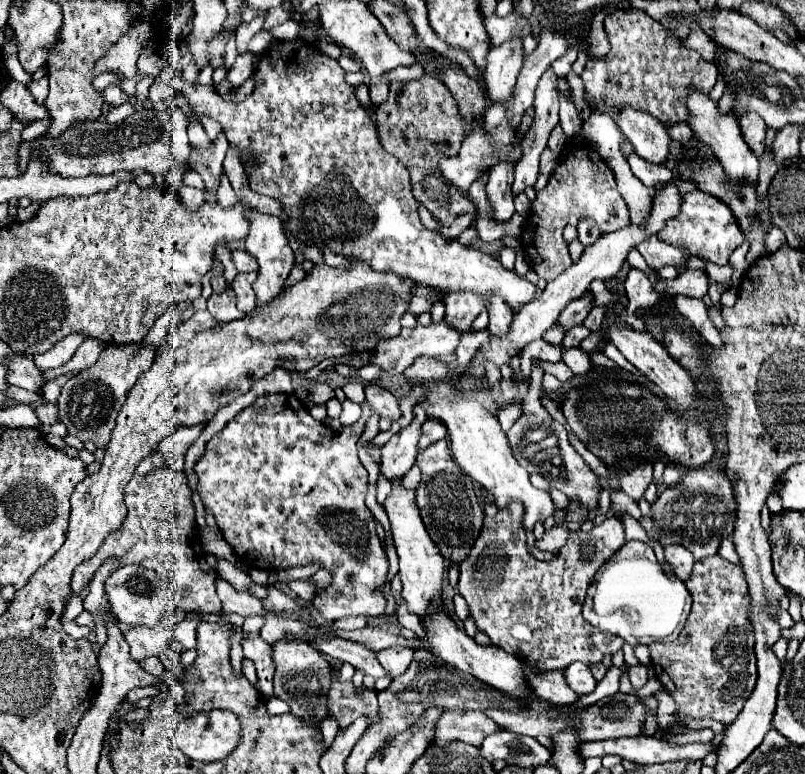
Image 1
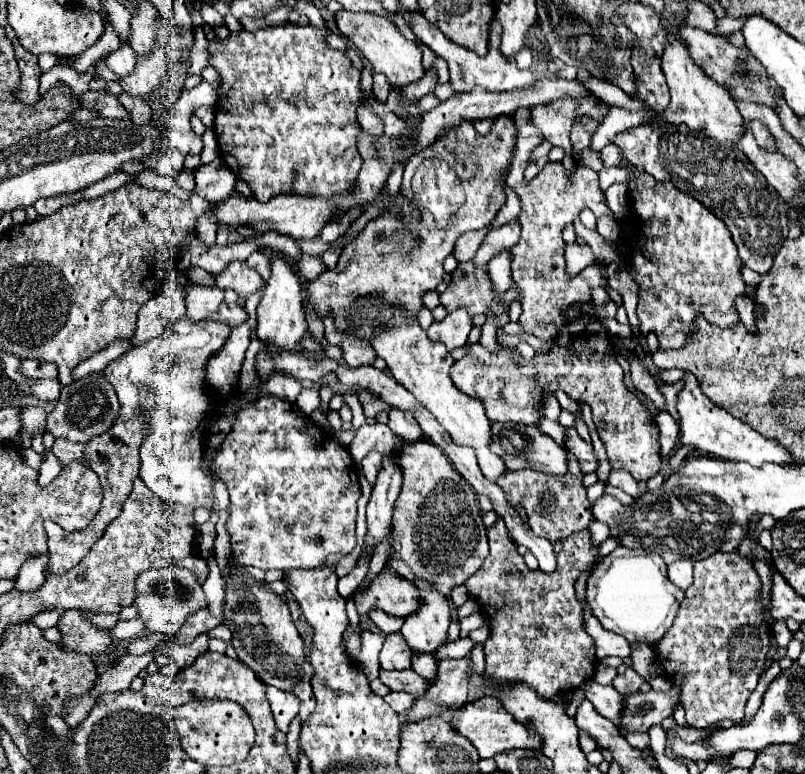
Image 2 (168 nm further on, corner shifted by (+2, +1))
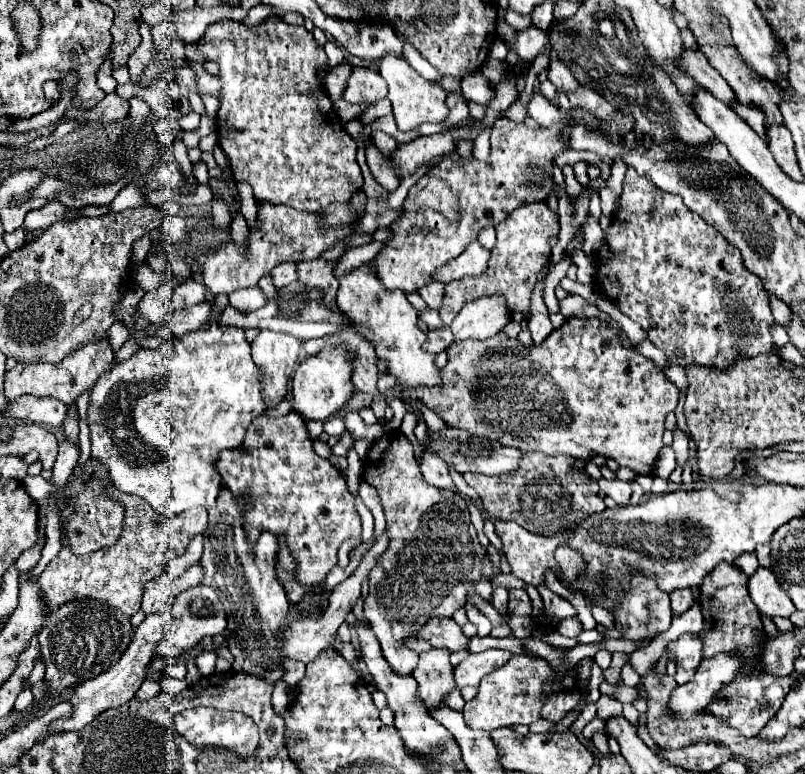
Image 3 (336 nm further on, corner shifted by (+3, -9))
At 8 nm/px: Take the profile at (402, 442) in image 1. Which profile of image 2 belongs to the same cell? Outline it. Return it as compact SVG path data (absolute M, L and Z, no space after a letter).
M385 455L383 465L377 473L371 499L367 503L367 553L373 553L373 547L387 535L393 515L393 505L399 497L403 485L403 475L399 465L395 465L395 455Z

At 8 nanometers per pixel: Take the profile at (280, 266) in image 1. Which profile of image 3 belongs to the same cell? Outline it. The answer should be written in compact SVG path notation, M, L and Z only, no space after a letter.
M260 331L252 343L252 359L262 369L262 399L274 409L290 395L290 375L296 371L300 341L290 335Z

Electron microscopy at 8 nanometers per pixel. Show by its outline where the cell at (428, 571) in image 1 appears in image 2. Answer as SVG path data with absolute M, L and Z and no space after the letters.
M413 583L419 595L419 609L405 617L401 633L409 647L417 651L433 653L447 641L447 627L451 621L449 601L435 587L421 589Z

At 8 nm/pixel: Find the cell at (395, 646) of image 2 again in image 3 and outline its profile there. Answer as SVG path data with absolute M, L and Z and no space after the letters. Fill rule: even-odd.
M381 394L374 396L371 408L377 418L377 422L384 427L384 433L372 443L366 459L364 459L364 471L362 477L378 491L388 527L388 549L386 553L382 553L382 557L378 559L378 563L370 569L370 593L364 601L364 617L370 621L372 631L376 633L380 645L382 645L382 653L386 657L386 661L392 665L394 671L408 675L414 671L416 663L418 663L418 653L412 651L410 647L406 647L408 639L416 639L418 637L418 623L424 623L426 619L432 617L452 617L458 609L464 607L466 603L466 589L470 585L470 581L478 583L478 587L482 587L486 583L486 589L490 585L490 581L480 581L482 575L482 545L478 541L476 529L470 521L470 513L466 507L466 501L462 495L454 495L450 491L432 487L424 481L420 467L414 459L414 449L410 439L400 431L400 429L388 429L388 421L384 418L387 402ZM420 609L430 609L430 615L426 615Z

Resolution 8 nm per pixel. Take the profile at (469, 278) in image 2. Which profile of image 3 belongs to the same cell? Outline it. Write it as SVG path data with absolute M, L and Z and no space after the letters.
M528 203L528 205L518 207L514 213L510 213L506 217L506 221L502 221L496 227L498 241L496 241L496 247L492 249L488 271L484 275L478 275L478 277L462 277L462 279L446 285L444 303L440 307L440 315L442 315L444 325L448 327L466 303L470 303L478 297L494 295L494 293L504 295L508 301L508 307L512 311L524 313L524 317L528 319L530 317L530 297L532 297L536 277L550 255L548 239L558 235L558 229L560 229L558 219L548 209L546 203Z

